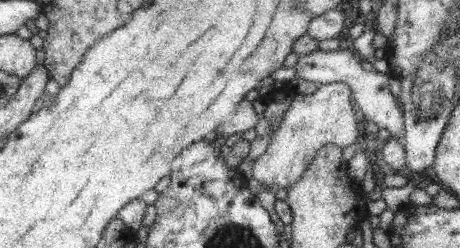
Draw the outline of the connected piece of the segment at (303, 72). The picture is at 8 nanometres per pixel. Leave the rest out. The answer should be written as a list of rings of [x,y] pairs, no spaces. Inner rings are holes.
[[[338,49],[332,51],[315,50],[312,54],[299,56],[296,64],[295,79],[301,78],[310,82],[327,84],[333,82],[346,83],[351,88],[353,102],[359,117],[362,120],[375,122],[380,129],[385,128],[390,132],[390,138],[402,138],[404,134],[405,118],[402,118],[402,110],[398,106],[398,100],[390,94],[388,88],[388,76],[386,73],[376,72],[376,69],[364,70],[362,61],[354,51]]]

